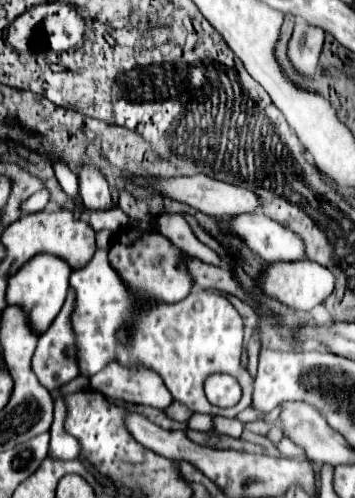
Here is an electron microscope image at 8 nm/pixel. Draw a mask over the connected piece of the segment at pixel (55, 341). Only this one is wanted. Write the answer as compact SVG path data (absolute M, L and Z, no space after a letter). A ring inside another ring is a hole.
M69 291L67 301L51 323L51 327L39 337L39 349L33 355L31 367L41 383L53 391L63 383L69 383L79 375L75 357L75 337L71 331L71 311L73 311L73 291Z

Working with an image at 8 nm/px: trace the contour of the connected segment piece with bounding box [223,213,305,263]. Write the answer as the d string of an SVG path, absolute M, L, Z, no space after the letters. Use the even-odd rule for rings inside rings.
M239 215L223 221L223 227L229 227L237 233L247 247L265 261L301 261L305 259L303 239L289 231L289 227L279 225L279 221L269 219L267 215Z

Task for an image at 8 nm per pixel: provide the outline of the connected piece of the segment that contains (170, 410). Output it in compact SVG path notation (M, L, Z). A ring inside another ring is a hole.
M173 401L164 412L169 415L169 418L179 422L187 422L193 414L187 407L177 403L177 401Z

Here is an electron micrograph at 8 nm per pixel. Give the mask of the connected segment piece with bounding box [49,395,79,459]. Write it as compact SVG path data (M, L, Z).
M59 395L54 399L53 425L49 429L49 457L53 459L75 459L79 453L79 441L64 429L66 414L64 397Z

